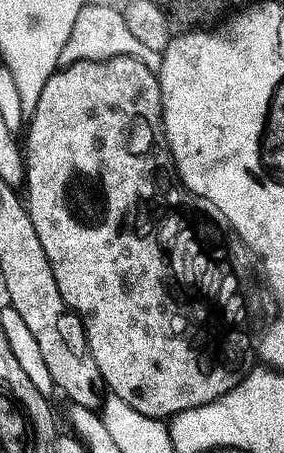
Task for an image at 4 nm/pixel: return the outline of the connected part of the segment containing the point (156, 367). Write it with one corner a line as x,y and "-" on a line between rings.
121,56
119,59
105,60
103,62
85,62
73,64
71,67
60,69
55,72
54,77
45,85
41,93
41,101
37,101
37,109
29,117
29,126
26,128
27,145
25,141
25,206
31,213
31,220
37,229
37,237
41,239
41,245
45,249
45,257
49,257
49,265
56,278
57,285
61,291
61,297
66,301
68,308
74,311
83,321
83,328
87,330
87,350
90,351
93,361
97,361
102,382
116,395
120,404
126,405
130,410
141,413
150,419
161,419
170,421
175,416
185,413
194,407
204,407
207,404
219,400
219,391
207,391
207,387
199,387
195,383
195,375
199,375
200,360
190,356
190,347
175,347
175,339
167,339
163,335
163,319
161,308
163,308
163,295
159,286
161,277
158,270
153,269
153,247
142,243
135,236
131,227
123,228
131,218
139,211
143,203
143,194
147,187
143,184
143,175
154,176
157,171
156,161
161,157
163,151
168,150
167,140
164,138
162,89
159,84
158,74
150,72
142,64
141,60

